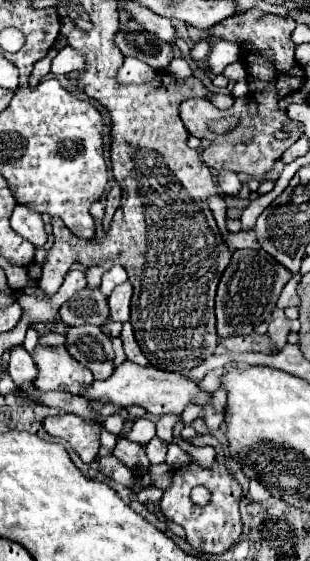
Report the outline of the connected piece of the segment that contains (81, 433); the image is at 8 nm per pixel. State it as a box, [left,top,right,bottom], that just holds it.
[43,414,101,462]

